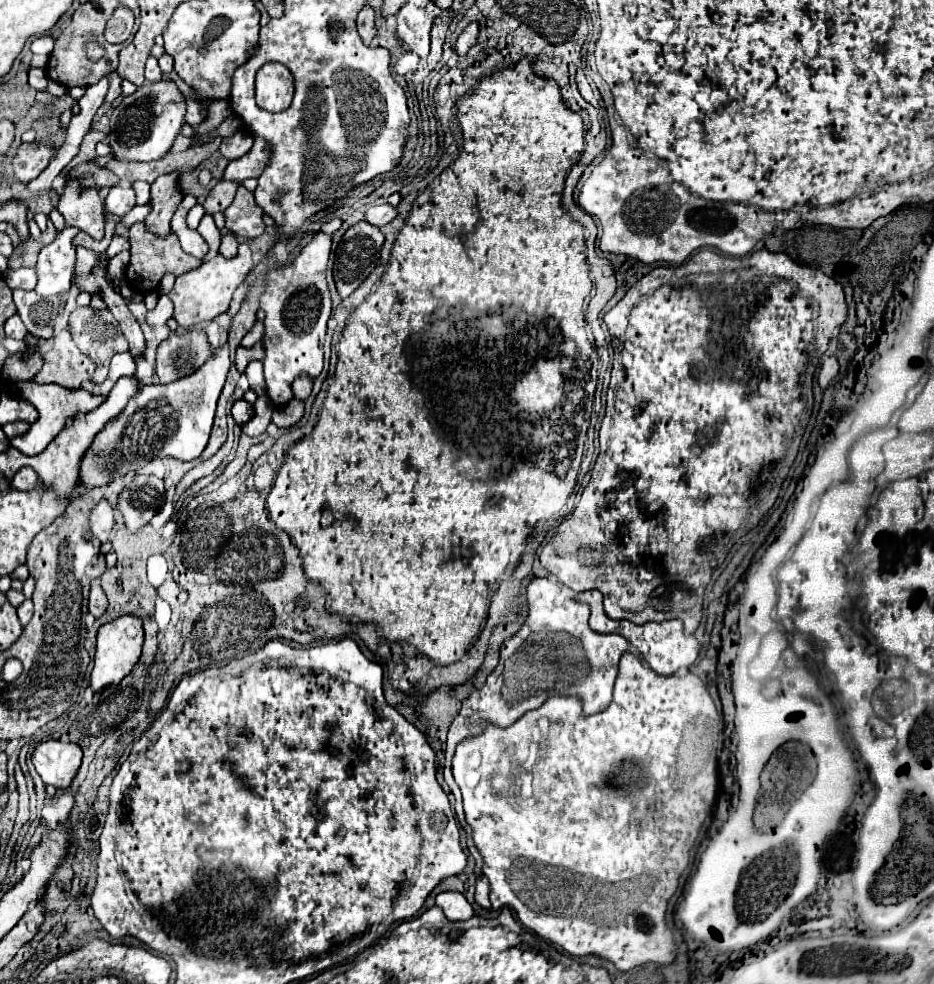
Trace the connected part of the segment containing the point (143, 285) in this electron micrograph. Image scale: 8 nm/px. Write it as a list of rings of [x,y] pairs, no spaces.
[[[142,222],[134,224],[130,228],[130,240],[132,240],[132,248],[130,248],[130,264],[126,268],[126,280],[128,280],[130,288],[136,290],[136,292],[146,294],[146,292],[158,290],[158,282],[166,272],[172,272],[174,276],[180,276],[180,274],[184,274],[184,272],[188,272],[188,270],[192,270],[200,264],[198,258],[186,254],[180,248],[180,242],[178,242],[176,234],[168,234],[166,238],[156,238],[154,234],[144,230]]]

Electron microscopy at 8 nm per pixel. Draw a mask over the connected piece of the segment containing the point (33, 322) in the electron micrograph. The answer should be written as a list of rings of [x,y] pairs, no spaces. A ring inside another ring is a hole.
[[[72,277],[70,290],[58,295],[57,298],[38,298],[36,292],[14,290],[14,304],[18,308],[18,316],[26,324],[28,332],[38,338],[52,338],[54,318],[58,314],[58,306],[65,306],[70,296],[78,296],[80,287],[76,278]],[[42,304],[42,306],[40,306]]]

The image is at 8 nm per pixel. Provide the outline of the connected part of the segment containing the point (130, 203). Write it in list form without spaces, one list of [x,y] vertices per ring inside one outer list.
[[[112,186],[110,194],[104,202],[104,206],[114,214],[114,216],[122,216],[126,214],[130,208],[134,208],[136,204],[136,194],[132,188],[126,186]]]

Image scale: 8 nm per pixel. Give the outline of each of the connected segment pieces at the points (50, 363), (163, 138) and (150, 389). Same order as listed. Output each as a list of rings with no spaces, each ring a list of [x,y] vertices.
[[[68,326],[54,336],[52,348],[42,354],[42,360],[44,364],[32,382],[54,382],[68,390],[78,390],[82,384],[92,382],[94,364],[78,350]]]
[[[174,80],[144,82],[138,90],[126,96],[120,106],[114,108],[110,116],[112,132],[108,134],[112,152],[118,160],[136,160],[136,162],[154,162],[168,154],[180,128],[184,124],[186,100],[178,90]]]
[[[224,342],[224,346],[220,350],[214,350],[212,356],[206,360],[206,364],[202,368],[198,368],[194,374],[186,376],[186,378],[178,378],[170,384],[150,384],[144,386],[142,390],[136,392],[136,396],[128,402],[128,406],[120,412],[120,416],[106,424],[104,430],[98,432],[96,440],[92,442],[92,446],[88,448],[88,452],[82,458],[82,466],[80,466],[80,478],[86,486],[100,486],[100,484],[108,484],[114,478],[126,474],[126,472],[136,472],[140,470],[146,462],[150,462],[152,458],[162,458],[162,456],[174,456],[178,460],[196,460],[210,436],[212,430],[212,422],[214,422],[214,412],[216,412],[216,402],[218,396],[224,388],[226,382],[226,374],[230,372],[230,350],[228,350],[228,342]]]

